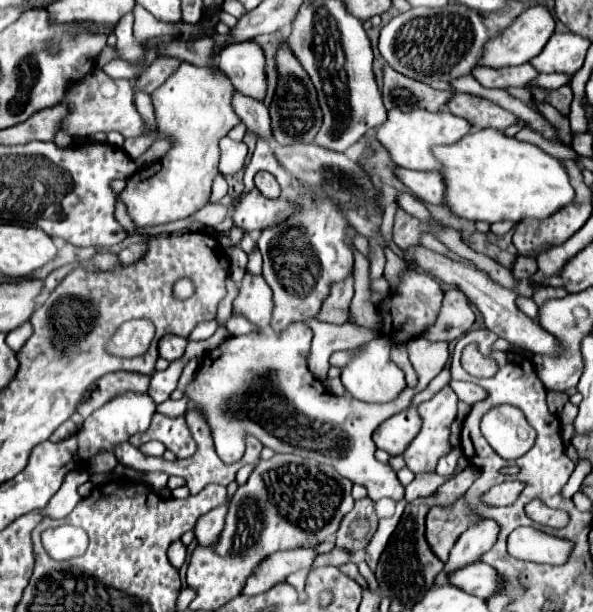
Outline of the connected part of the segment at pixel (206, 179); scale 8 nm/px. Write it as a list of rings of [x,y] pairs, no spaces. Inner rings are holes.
[[[184,61],[172,73],[172,77],[168,77],[164,81],[164,85],[160,85],[150,95],[152,105],[154,105],[154,113],[156,113],[156,125],[162,131],[172,133],[176,137],[176,145],[160,161],[154,161],[152,165],[138,169],[126,181],[126,189],[118,195],[126,203],[128,215],[132,217],[136,227],[158,226],[162,223],[178,221],[178,219],[184,219],[184,217],[196,213],[198,209],[202,209],[204,205],[210,203],[212,179],[218,173],[218,159],[220,159],[218,139],[222,135],[226,135],[234,125],[240,123],[240,119],[236,117],[236,113],[232,113],[232,107],[230,107],[232,89],[234,87],[224,73],[212,73],[210,69],[200,69],[200,67],[194,67],[194,65]]]

